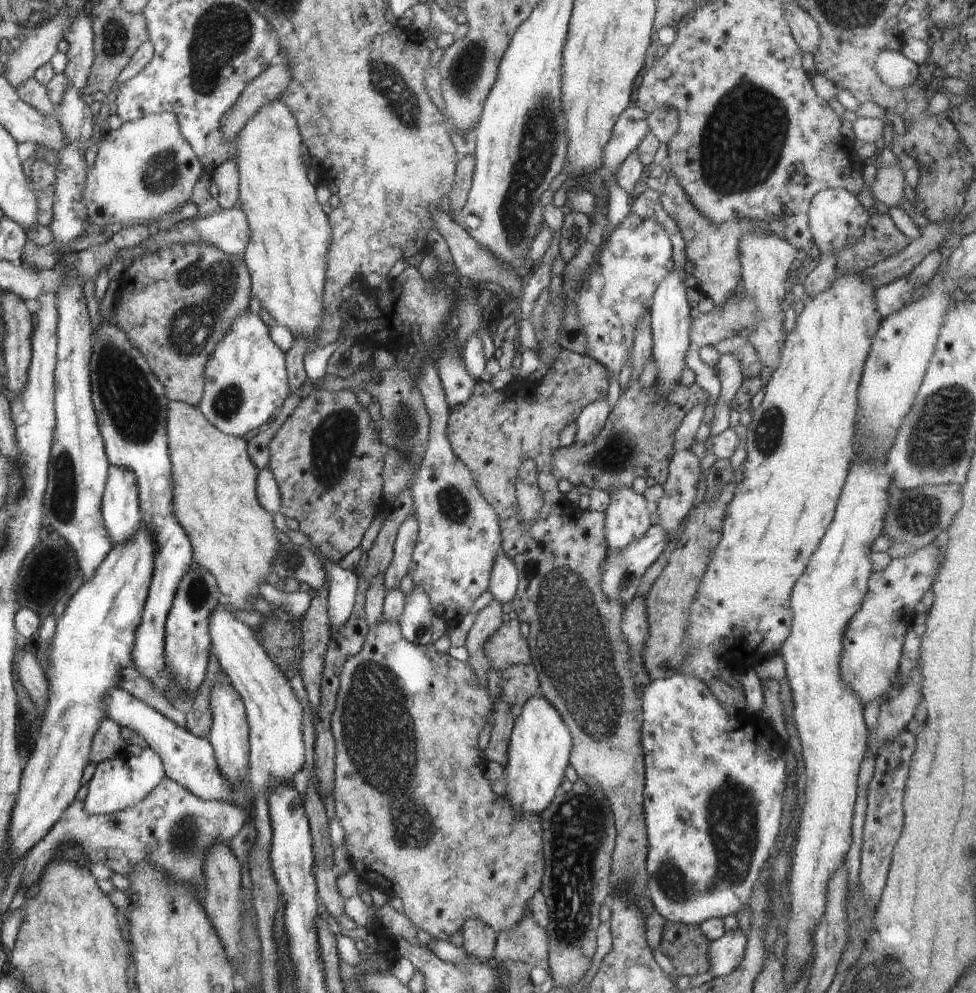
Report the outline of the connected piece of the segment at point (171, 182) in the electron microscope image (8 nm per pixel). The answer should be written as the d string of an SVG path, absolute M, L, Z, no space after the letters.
M170 111L146 114L132 122L122 123L120 128L108 127L98 146L94 166L90 166L89 175L86 176L82 200L89 209L90 223L96 226L123 224L124 227L133 227L153 222L155 228L159 228L165 225L166 214L178 210L180 206L190 201L194 186L203 172L202 163L182 136L176 115Z

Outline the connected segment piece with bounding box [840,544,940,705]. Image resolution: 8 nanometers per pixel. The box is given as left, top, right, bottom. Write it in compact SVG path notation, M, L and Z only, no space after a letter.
M932 544L910 556L891 559L884 570L870 575L864 604L846 626L840 654L842 680L858 694L863 705L878 702L892 688L892 682L899 674L908 626L917 614L916 605L932 588L938 566L940 550Z

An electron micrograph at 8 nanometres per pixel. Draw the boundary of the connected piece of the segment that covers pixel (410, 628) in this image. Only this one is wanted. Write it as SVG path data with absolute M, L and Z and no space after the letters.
M414 586L410 596L404 595L404 612L400 616L402 636L418 646L424 646L432 642L432 620L435 616L428 594Z

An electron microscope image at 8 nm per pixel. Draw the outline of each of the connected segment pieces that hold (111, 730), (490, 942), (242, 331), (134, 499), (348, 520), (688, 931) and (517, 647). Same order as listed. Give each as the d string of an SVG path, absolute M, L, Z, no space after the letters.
M102 720L90 745L90 761L95 764L111 761L125 750L126 744L120 735L121 726L112 720Z
M470 918L464 922L460 931L464 941L462 948L467 954L474 956L478 962L493 958L496 934L488 924L478 918Z
M248 308L232 322L206 362L203 394L198 406L206 420L224 434L250 436L250 432L271 420L290 395L285 352L272 342L269 332L260 316Z
M109 464L101 513L113 546L128 542L140 530L140 493L130 470Z
M314 389L290 412L268 446L268 468L272 470L280 490L278 512L286 518L295 518L302 534L308 536L316 550L320 550L334 564L360 546L364 532L385 507L383 460L386 450L378 440L375 426L368 409L357 399L357 393L348 389L334 392Z
M665 921L659 949L674 964L678 976L698 976L710 969L709 943L699 924Z
M518 620L502 623L484 644L484 654L494 670L502 672L510 665L531 664L527 639L520 634L520 624Z

